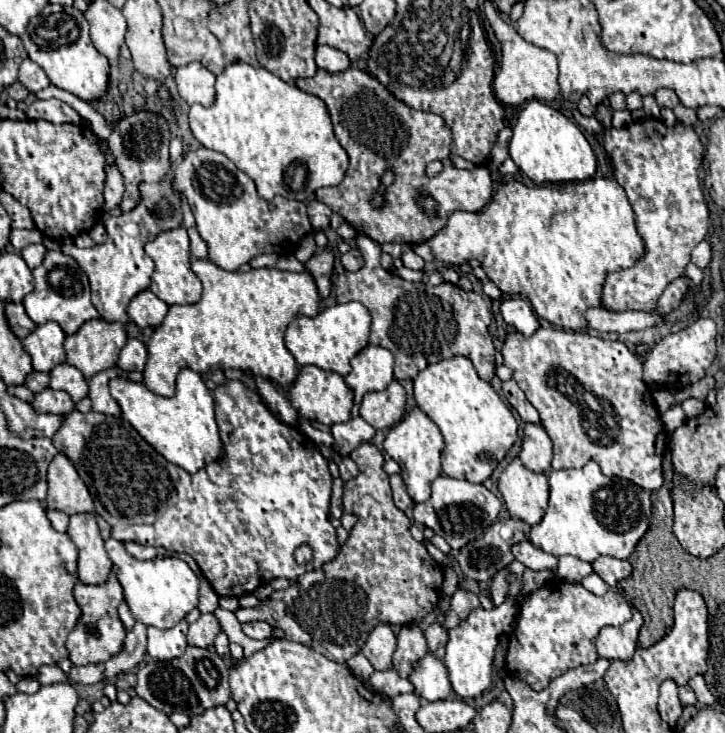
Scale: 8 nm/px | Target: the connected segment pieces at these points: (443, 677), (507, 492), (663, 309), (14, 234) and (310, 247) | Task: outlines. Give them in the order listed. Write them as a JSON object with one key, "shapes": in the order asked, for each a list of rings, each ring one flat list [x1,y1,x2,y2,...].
{"shapes":[[[425,654,413,664,409,680,415,686,415,694,425,698,427,702,445,700,453,690,447,666,433,654]],[[513,458,497,486,511,518,525,520,531,526,541,522,549,502,549,480,543,472,533,472,519,458]],[[683,275,679,277,677,282,669,284,669,288,664,290,663,296,661,296,661,302,657,304,657,312,669,314,671,310,679,308,679,304,683,302,683,296,685,296,687,290,689,290,689,280,687,280,686,275]],[[11,230,11,244,19,252,29,244,39,244,43,240,39,230]],[[309,234,309,236,305,236,299,244,297,244,297,250,295,250,295,258,299,260,299,262,307,262,313,254,315,254,315,250,317,250,317,246,315,246,315,240,313,240,313,236]]]}

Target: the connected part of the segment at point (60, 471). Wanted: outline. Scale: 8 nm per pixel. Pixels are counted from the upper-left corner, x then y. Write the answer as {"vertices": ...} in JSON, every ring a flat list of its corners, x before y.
{"vertices":[[57,454,49,464,47,482,47,510,59,510,67,516,93,512,93,498,65,454]]}

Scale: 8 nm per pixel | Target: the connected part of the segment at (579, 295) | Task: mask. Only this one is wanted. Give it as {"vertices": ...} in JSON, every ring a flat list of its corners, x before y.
{"vertices":[[591,178,591,180,585,180,585,182,579,182,579,184,571,184,571,182,565,182,565,184,555,184,555,186,525,186,521,182,507,182,507,184,501,184,495,194,491,196,489,204,485,208,481,208,479,212,453,212,447,220,447,226,443,230,439,230,429,242,427,242,435,254,437,260,441,262,447,262,447,264,461,264,469,258,475,258,481,262,481,268,485,270,485,274,509,296,523,296,531,302,533,310,537,312,539,318,551,322,553,326,559,326,559,328,565,328,565,330,581,330,585,328,585,320,581,318,581,314,591,308,591,306,599,306,599,298,601,298,601,286,605,282,605,276,607,272,613,272,613,270,621,270,621,268,629,268,633,266,645,252,645,244,637,232,637,226,635,226,635,212,627,200,627,194,625,190,613,180,613,178]]}

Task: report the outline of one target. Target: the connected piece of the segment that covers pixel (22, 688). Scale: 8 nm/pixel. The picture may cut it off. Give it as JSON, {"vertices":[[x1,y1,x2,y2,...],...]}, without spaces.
{"vertices":[[21,678,17,684,17,690,23,694,35,694,41,688,41,684,35,678]]}

